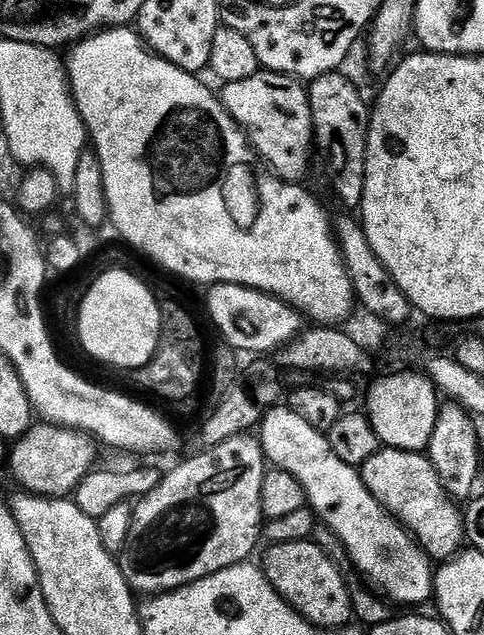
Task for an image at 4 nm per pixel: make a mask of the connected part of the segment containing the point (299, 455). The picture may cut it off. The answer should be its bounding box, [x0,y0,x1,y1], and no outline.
[259,405,435,609]

